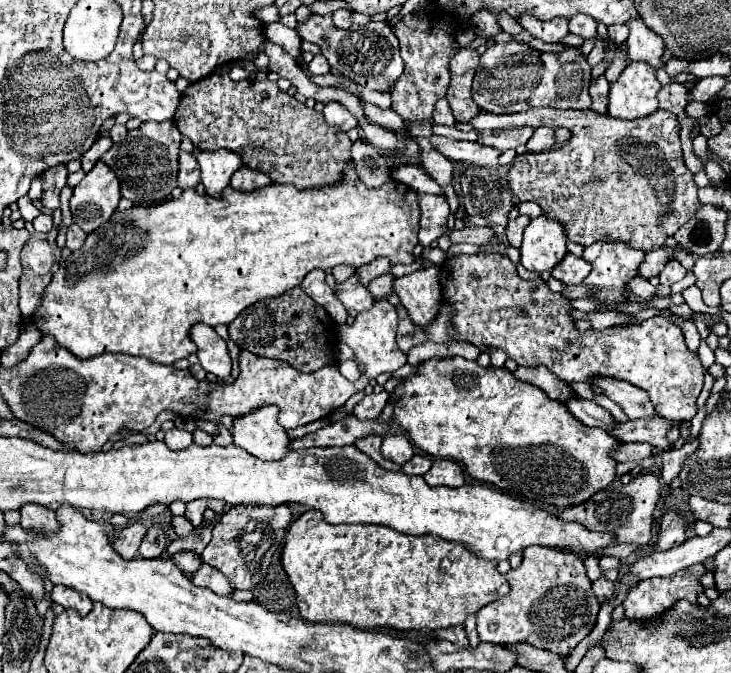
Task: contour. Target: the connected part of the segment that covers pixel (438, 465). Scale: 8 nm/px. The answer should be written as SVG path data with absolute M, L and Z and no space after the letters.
M445 458L435 460L433 466L431 466L431 470L423 478L427 480L429 486L451 486L451 488L459 488L465 482L461 464L455 462L455 460L445 460Z

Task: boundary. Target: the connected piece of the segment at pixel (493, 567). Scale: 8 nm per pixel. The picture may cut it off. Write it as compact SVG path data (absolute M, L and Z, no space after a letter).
M307 510L301 518L297 518L289 526L281 562L283 562L283 568L285 568L285 572L289 576L289 582L293 584L293 588L297 592L299 612L307 622L349 624L353 628L363 628L363 630L389 628L389 626L397 628L397 630L439 630L439 628L457 626L457 624L463 624L469 614L479 612L483 606L495 602L497 598L509 594L509 590L511 590L507 578L497 572L497 564L495 562L487 562L483 558L475 558L475 554L471 554L469 550L463 550L463 546L451 546L451 542L443 542L443 538L431 538L429 534L427 534L427 538L407 538L407 534L399 534L399 532L387 528L387 526L371 526L371 524L341 524L341 526L333 526L333 524L327 524L323 520L319 510Z

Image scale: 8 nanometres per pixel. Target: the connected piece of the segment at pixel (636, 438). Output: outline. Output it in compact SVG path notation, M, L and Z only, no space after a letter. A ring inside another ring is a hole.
M651 416L617 424L611 434L623 442L649 442L657 450L671 450L673 444L667 440L667 432L673 424L675 422L665 420L661 416Z

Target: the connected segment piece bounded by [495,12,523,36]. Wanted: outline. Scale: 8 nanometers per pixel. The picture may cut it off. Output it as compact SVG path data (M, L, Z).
M499 12L495 18L497 18L497 24L501 26L501 30L507 32L507 34L511 34L511 36L515 36L515 34L519 34L523 30L507 12Z

